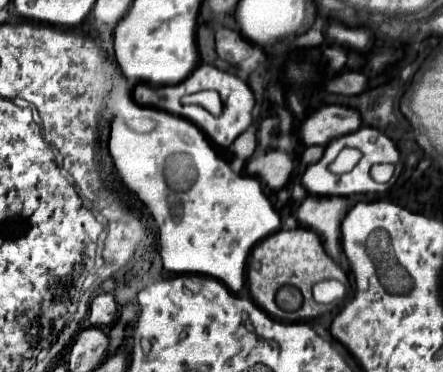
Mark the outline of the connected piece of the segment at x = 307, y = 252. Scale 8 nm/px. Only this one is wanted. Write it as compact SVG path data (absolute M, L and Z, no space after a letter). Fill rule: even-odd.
M296 227L292 231L280 229L280 231L272 233L272 237L266 237L264 241L260 241L260 245L256 245L250 253L246 277L248 277L248 289L250 289L254 303L258 307L262 307L268 315L282 319L282 321L308 321L308 319L314 319L314 317L330 311L330 305L320 305L312 299L312 287L318 281L340 279L344 285L348 283L346 273L326 255L320 237L316 237L316 233L312 233L312 229L306 229L306 227ZM282 285L294 285L302 291L304 303L298 311L286 313L276 305L274 295Z

